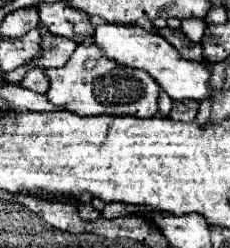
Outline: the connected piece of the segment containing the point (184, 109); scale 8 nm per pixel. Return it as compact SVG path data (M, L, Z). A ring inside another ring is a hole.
M173 101L173 109L171 109L171 119L177 121L193 121L197 117L199 111L199 101Z

